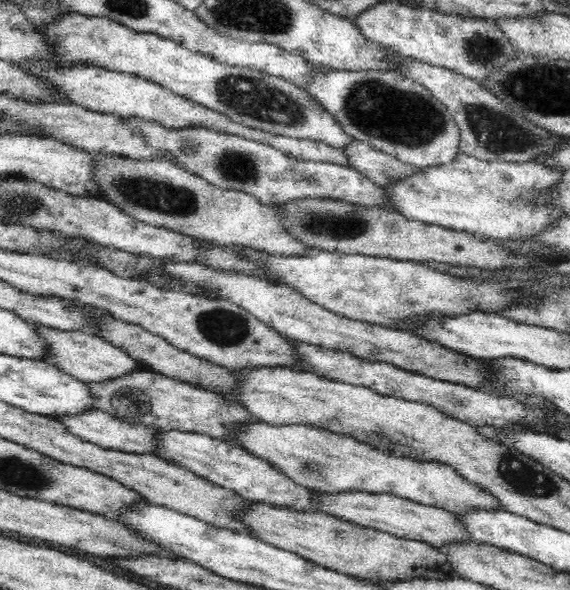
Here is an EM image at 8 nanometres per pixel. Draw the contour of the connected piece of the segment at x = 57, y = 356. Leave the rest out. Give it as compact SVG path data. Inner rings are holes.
M29 324L32 324L39 339L43 340L43 345L45 345L45 354L43 354L41 361L56 366L83 384L87 382L104 383L137 368L137 362L127 356L125 352L115 348L115 346L111 347L111 344L99 339L93 333L80 332L79 330L60 330L43 324Z

